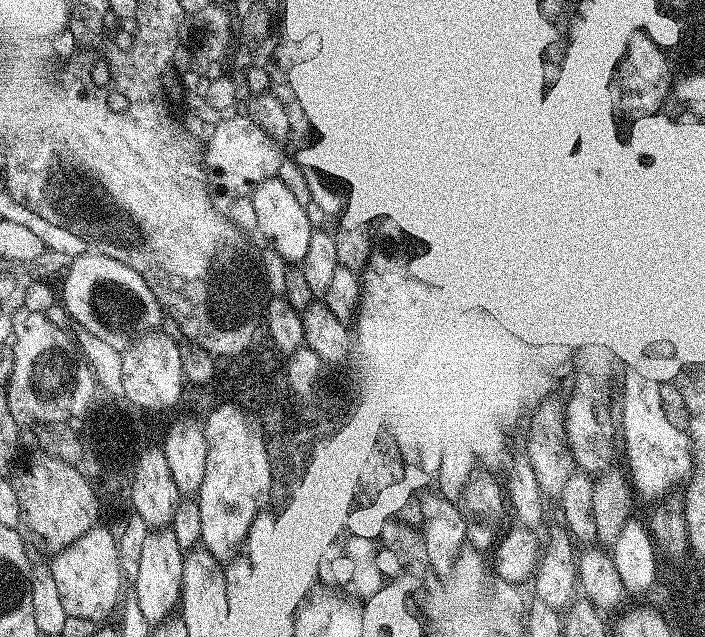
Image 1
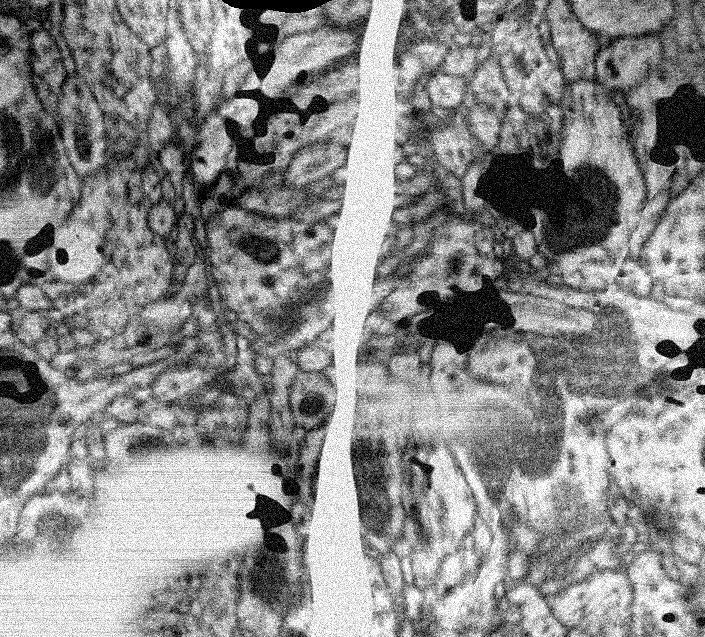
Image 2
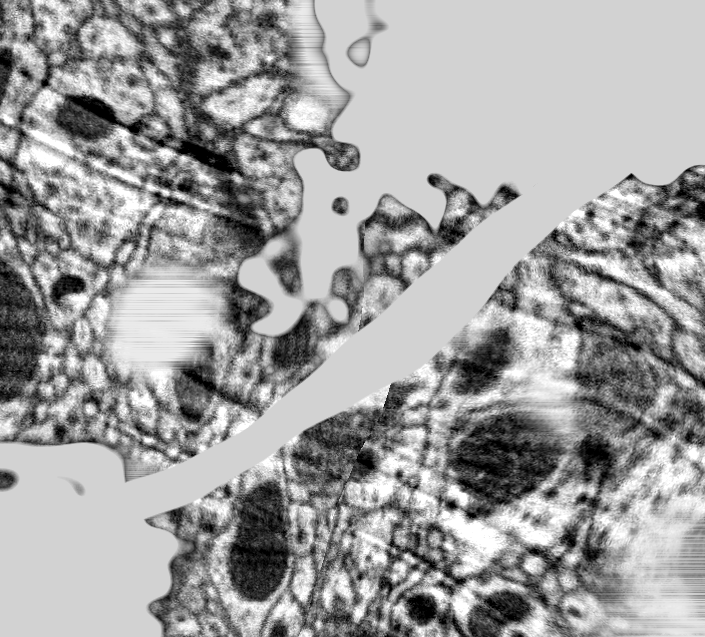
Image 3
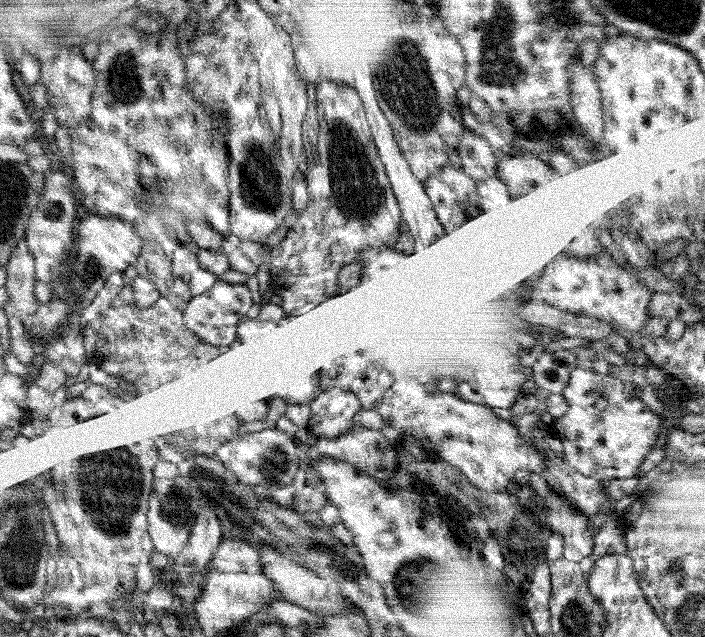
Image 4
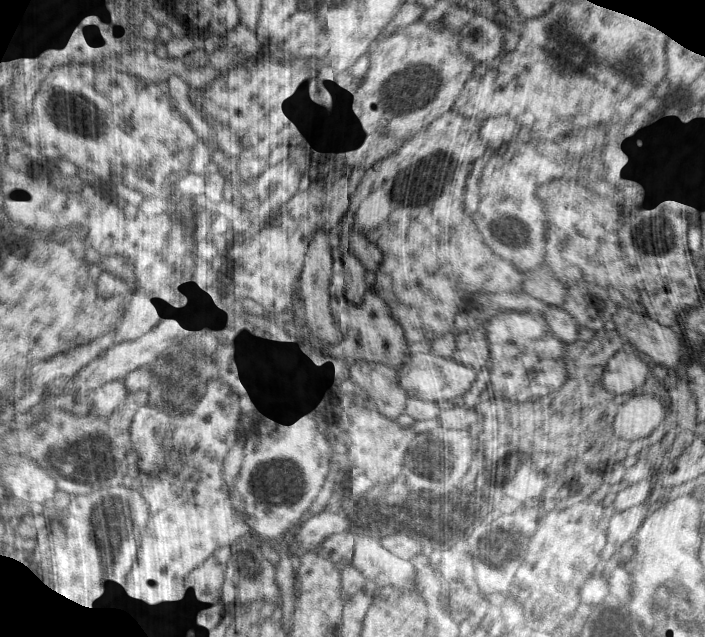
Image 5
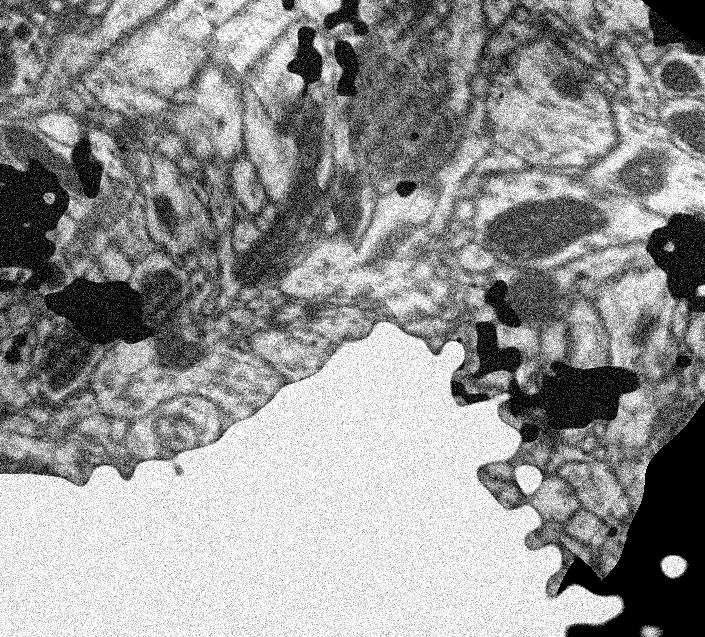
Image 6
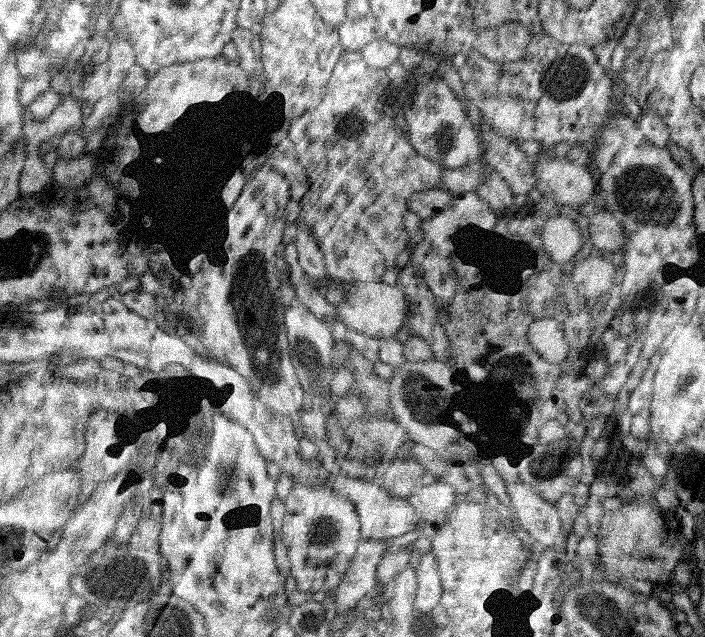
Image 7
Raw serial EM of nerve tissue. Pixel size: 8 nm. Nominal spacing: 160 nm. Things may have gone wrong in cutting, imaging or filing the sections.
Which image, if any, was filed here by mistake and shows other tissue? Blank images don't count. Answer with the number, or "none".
1

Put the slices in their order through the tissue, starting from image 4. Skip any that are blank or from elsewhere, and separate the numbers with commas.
4, 5, 7, 3, 2, 6

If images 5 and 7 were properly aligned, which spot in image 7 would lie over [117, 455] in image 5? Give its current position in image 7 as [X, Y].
[160, 564]

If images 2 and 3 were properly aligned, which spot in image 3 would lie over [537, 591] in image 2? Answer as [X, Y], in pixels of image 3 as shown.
[438, 562]

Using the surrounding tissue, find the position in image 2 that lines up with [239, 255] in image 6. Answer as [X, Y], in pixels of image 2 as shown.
[376, 383]

